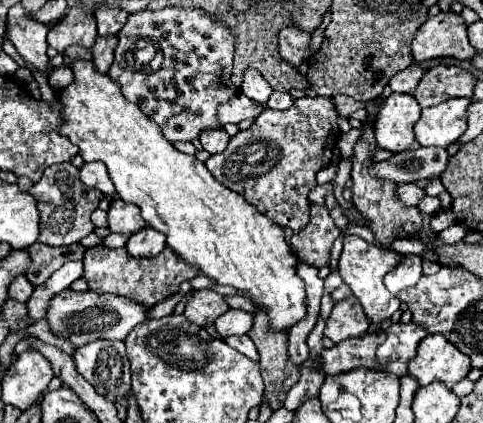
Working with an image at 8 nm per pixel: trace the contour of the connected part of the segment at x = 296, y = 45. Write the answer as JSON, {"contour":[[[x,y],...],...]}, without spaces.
{"contour":[[[286,27],[280,31],[280,55],[290,65],[298,67],[306,57],[312,55],[310,51],[310,39],[312,35],[298,31],[296,27]]]}

